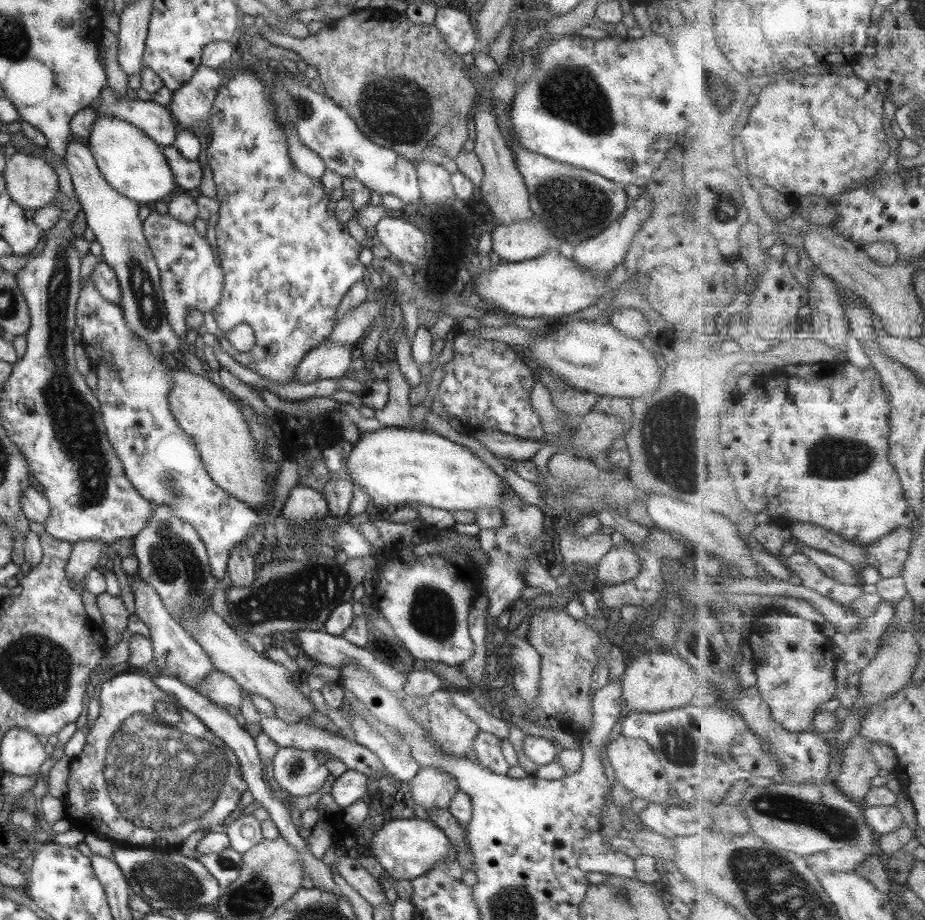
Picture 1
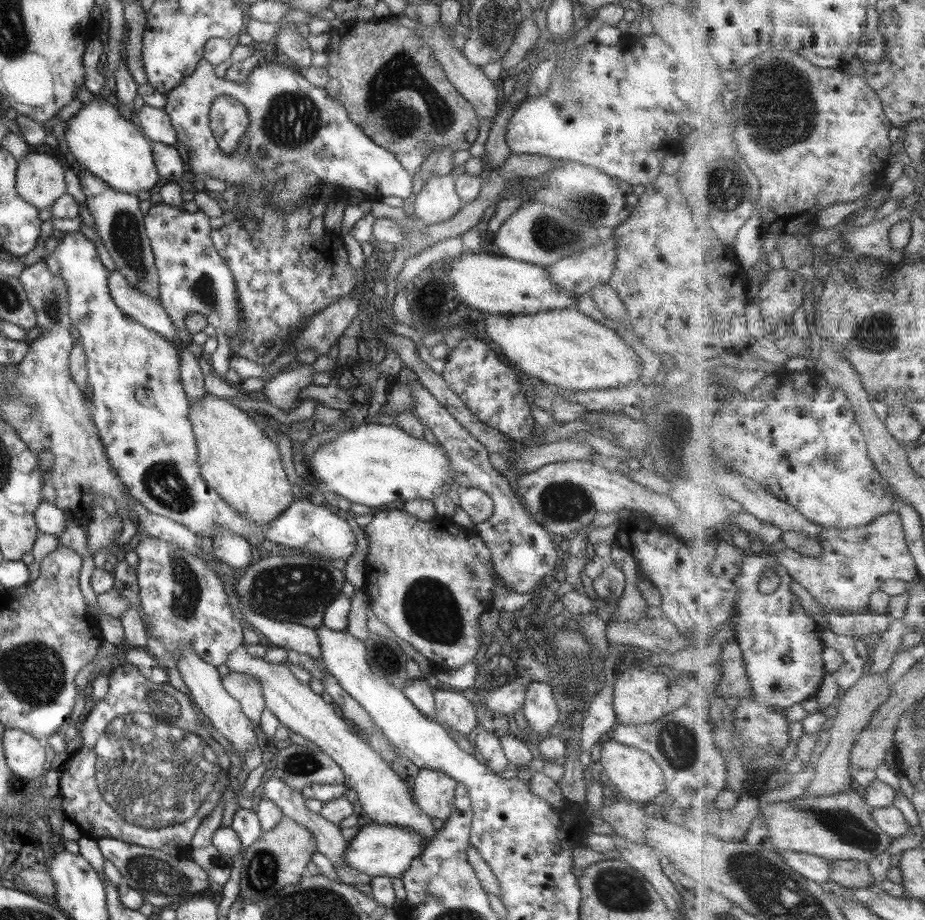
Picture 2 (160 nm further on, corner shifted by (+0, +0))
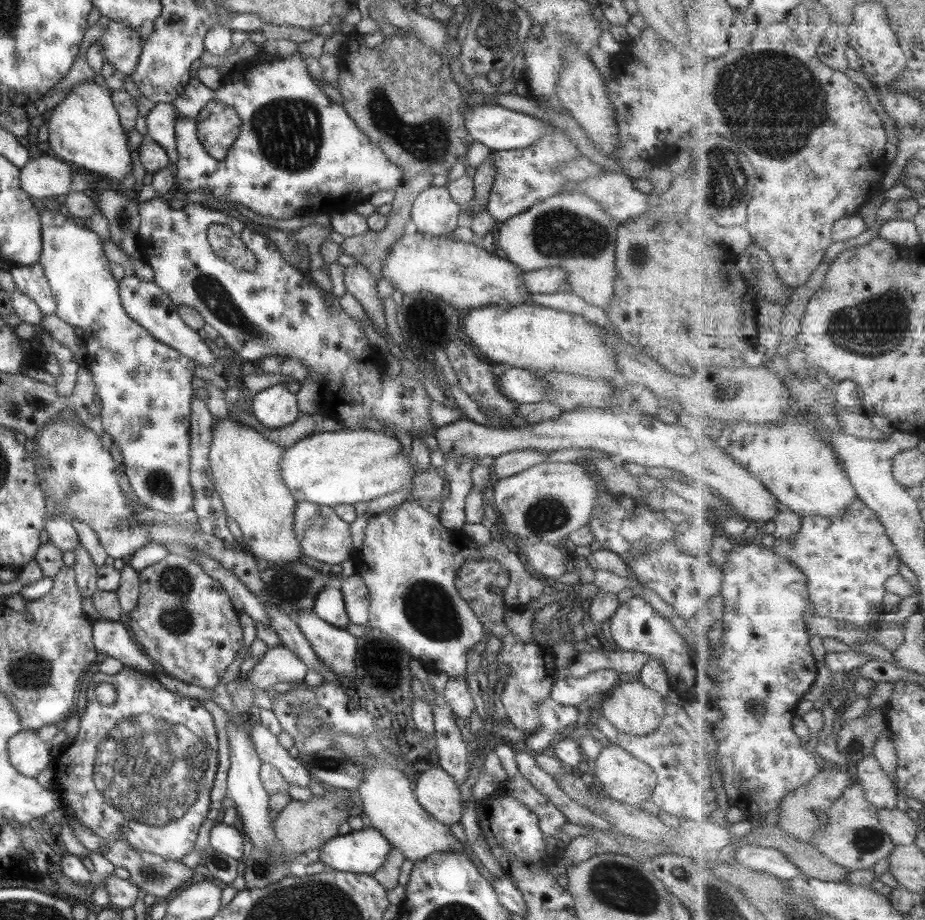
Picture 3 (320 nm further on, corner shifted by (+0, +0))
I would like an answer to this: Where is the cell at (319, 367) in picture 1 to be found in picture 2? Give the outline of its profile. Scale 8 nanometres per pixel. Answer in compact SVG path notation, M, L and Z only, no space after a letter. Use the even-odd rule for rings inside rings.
M310 364L297 365L291 371L280 371L268 379L260 391L271 406L275 406L277 410L288 410L296 402L298 392L312 383L309 377L313 372Z

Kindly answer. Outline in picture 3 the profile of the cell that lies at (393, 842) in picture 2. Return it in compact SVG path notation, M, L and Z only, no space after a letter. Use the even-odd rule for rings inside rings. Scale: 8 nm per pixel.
M369 826L328 838L318 848L318 860L327 869L371 875L390 848L383 835Z

